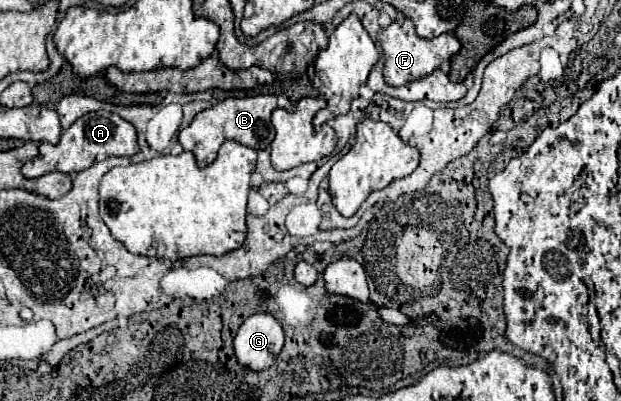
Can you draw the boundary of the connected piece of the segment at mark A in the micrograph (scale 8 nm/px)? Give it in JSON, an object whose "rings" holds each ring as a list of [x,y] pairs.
{"rings":[[[94,111],[94,113],[80,117],[68,131],[64,131],[58,145],[50,145],[42,141],[38,149],[40,149],[38,157],[32,157],[22,167],[22,175],[26,179],[36,179],[52,171],[80,173],[88,169],[90,165],[104,161],[108,157],[114,157],[114,155],[132,157],[134,153],[138,153],[138,143],[136,143],[136,129],[128,121],[108,111]]]}

